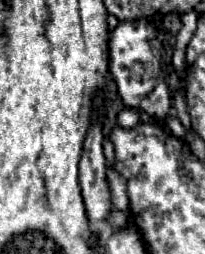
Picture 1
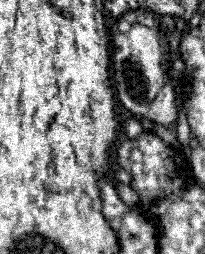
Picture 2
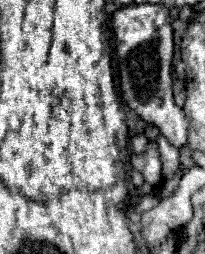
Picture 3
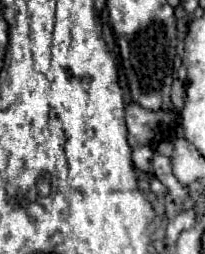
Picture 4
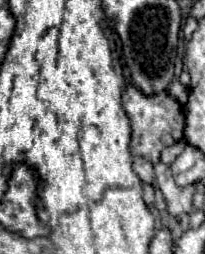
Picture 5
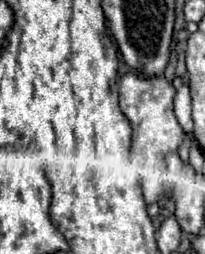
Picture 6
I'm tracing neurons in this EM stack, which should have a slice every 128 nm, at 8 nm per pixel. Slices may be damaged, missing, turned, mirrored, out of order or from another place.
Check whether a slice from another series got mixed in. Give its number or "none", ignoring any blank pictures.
none

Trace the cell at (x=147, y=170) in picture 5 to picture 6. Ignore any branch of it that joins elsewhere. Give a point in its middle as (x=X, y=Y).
(x=153, y=187)

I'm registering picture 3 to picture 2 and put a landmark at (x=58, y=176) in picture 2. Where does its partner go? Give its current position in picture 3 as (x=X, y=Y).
(x=58, y=176)

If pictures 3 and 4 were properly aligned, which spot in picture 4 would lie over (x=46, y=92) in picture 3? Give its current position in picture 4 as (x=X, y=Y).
(x=46, y=92)

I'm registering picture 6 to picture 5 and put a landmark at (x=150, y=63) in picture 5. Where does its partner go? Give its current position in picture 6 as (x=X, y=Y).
(x=146, y=62)

